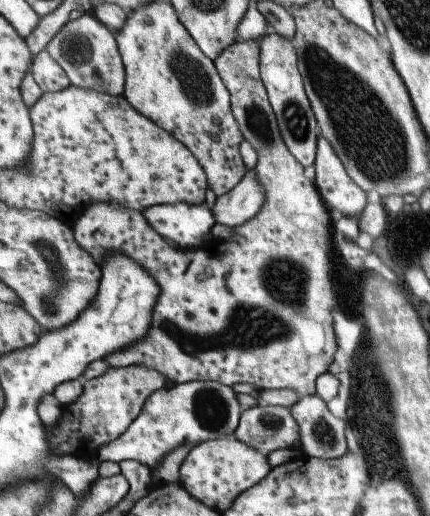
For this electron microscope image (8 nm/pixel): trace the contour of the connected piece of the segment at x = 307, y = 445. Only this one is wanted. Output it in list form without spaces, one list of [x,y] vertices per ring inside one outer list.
[[[317,395],[301,397],[293,406],[290,406],[289,410],[297,423],[301,450],[276,450],[273,453],[269,453],[267,462],[269,462],[270,468],[279,466],[287,462],[287,460],[303,457],[320,458],[321,460],[341,458],[347,452],[344,436],[345,422],[336,418]]]

